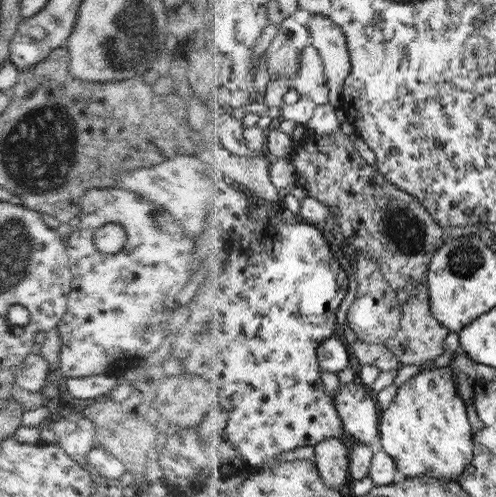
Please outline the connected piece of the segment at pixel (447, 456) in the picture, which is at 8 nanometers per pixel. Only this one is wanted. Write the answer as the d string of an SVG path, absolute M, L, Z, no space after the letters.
M450 364L446 367L426 369L412 377L401 386L395 403L381 414L382 450L389 452L398 463L399 471L404 478L418 478L423 475L436 479L458 481L472 460L472 428L466 416L463 398L458 396L456 371Z

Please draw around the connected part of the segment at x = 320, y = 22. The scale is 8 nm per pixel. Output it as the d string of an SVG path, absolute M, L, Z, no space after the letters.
M321 14L312 15L309 27L312 44L320 51L327 70L331 102L338 106L353 69L348 37L342 26Z

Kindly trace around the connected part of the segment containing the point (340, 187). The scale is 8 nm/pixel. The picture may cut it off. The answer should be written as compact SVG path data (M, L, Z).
M342 125L332 135L320 135L318 140L310 140L304 146L298 146L296 154L291 157L298 174L298 185L305 188L308 196L324 202L328 207L340 210L340 226L345 241L356 250L364 251L370 258L378 258L386 279L397 290L405 290L411 282L428 284L427 276L434 256L444 247L444 228L426 209L424 202L409 192L390 182L376 165L370 164L357 149L355 134L348 125Z

